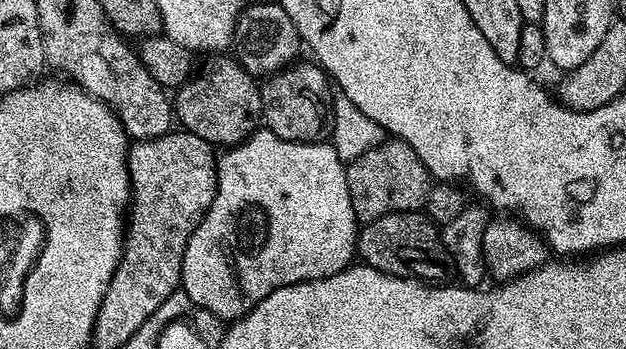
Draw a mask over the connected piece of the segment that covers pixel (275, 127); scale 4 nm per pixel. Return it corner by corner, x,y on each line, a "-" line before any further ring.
295,61
270,76
260,86
262,122
266,130
294,143
321,143
333,126
333,84
326,71
314,61

